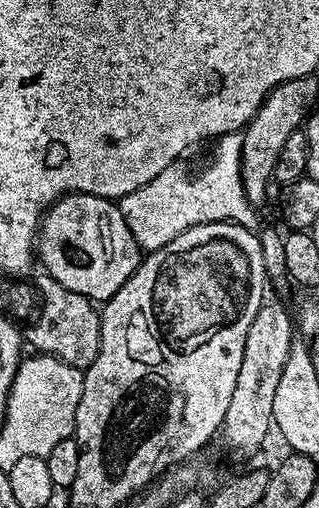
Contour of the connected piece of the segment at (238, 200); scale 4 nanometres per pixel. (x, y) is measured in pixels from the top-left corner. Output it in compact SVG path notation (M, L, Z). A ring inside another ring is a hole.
M229 132L220 137L214 144L217 145L213 148L213 157L198 172L188 172L187 169L181 168L180 163L172 164L167 166L167 170L163 170L163 174L159 174L154 180L147 182L147 186L139 186L139 190L121 197L119 207L123 218L135 238L135 242L146 253L151 253L163 246L167 246L167 242L179 238L179 234L183 234L183 230L187 230L191 226L203 226L211 222L227 222L231 220L244 228L256 229L258 227L258 209L250 204L247 194L243 190L241 132Z

